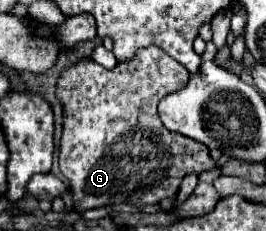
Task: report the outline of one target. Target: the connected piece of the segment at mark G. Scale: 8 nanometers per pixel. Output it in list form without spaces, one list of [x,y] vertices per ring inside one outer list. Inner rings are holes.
[[[154,45],[140,49],[136,59],[118,63],[114,69],[104,69],[94,59],[86,57],[62,73],[58,97],[64,101],[66,113],[60,141],[60,171],[70,181],[74,207],[78,211],[108,205],[118,197],[134,207],[156,205],[178,193],[184,175],[202,173],[216,165],[204,143],[170,133],[156,113],[158,101],[168,93],[184,89],[188,79],[190,73],[184,71],[184,66]]]

